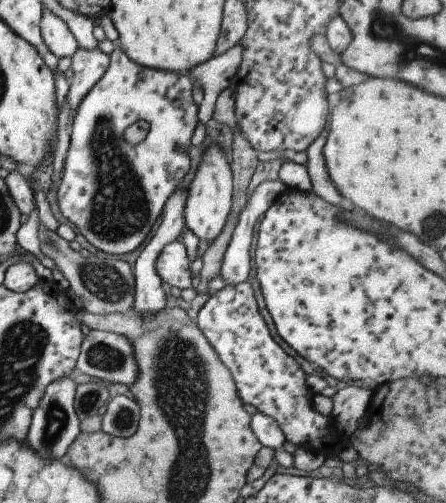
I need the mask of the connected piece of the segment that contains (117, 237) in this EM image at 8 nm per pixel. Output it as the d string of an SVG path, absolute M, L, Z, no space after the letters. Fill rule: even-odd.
M117 45L109 57L106 74L92 86L92 90L88 90L70 122L70 146L60 175L57 198L62 215L90 244L102 252L126 256L148 238L168 198L180 188L190 170L188 150L199 123L199 105L192 97L193 82L187 74L140 66ZM140 121L149 124L148 134L140 144L130 146L124 140L124 132L128 126Z

